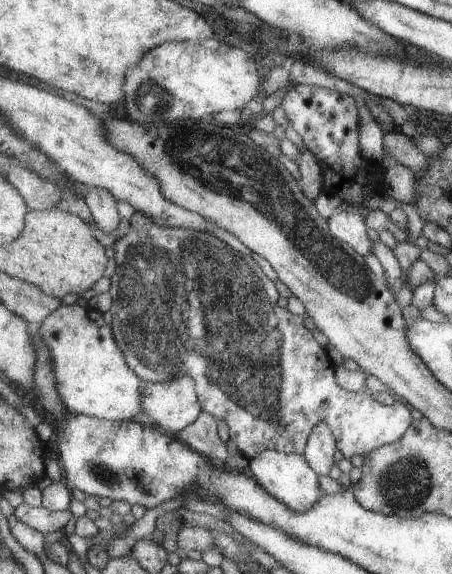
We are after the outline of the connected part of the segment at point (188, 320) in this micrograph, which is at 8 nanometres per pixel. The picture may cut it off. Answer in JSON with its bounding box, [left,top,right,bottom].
[109,225,415,460]

